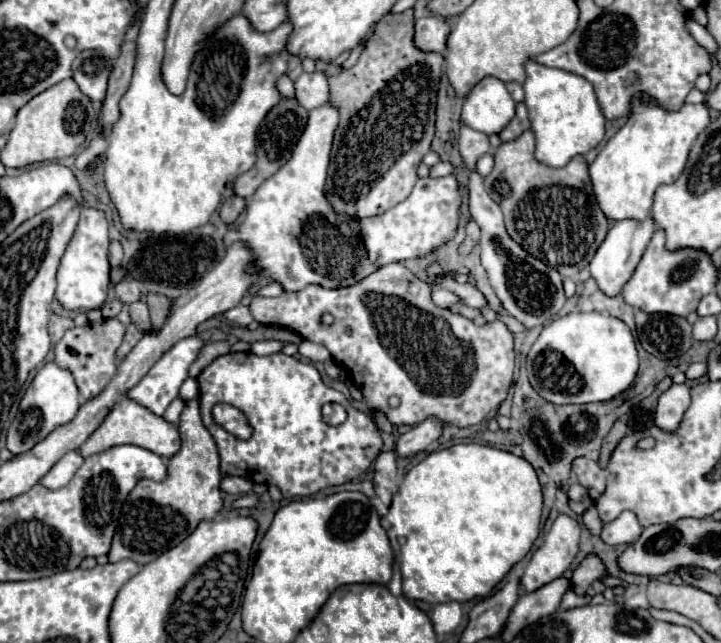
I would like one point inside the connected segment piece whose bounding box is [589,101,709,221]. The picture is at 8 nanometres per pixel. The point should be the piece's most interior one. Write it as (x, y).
(652, 149)

